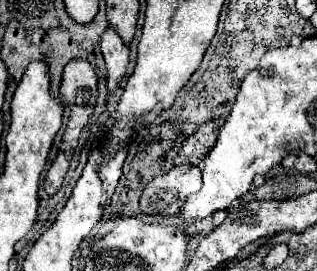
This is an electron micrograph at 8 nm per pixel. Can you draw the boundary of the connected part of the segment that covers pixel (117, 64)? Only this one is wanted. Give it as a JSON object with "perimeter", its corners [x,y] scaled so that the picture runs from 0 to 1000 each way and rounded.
{"perimeter":[[[334,107],[322,129],[322,210],[334,232],[334,321],[341,343],[360,343],[372,306],[385,299],[391,269],[397,269],[397,240],[404,240],[404,173],[385,159],[385,144],[353,114]]]}

